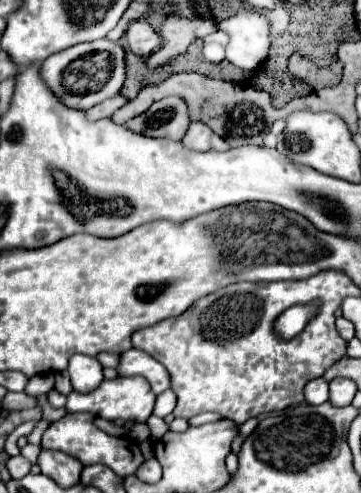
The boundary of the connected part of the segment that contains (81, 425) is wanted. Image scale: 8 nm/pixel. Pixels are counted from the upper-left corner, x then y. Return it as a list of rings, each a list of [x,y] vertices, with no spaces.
[[[66,415],[60,421],[54,421],[42,435],[42,449],[54,449],[62,451],[66,455],[74,455],[82,465],[106,465],[110,467],[118,477],[128,477],[134,475],[138,469],[139,447],[128,437],[112,437],[98,429],[92,423],[92,415]]]

